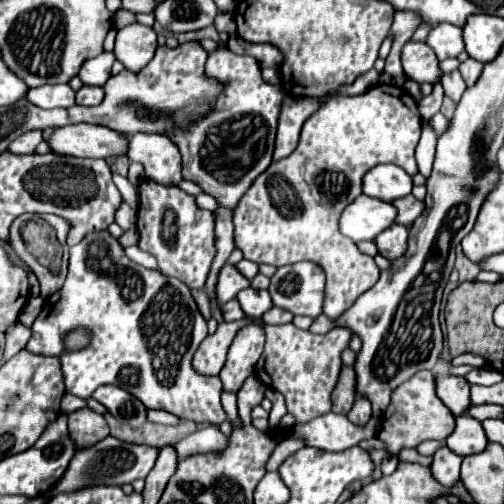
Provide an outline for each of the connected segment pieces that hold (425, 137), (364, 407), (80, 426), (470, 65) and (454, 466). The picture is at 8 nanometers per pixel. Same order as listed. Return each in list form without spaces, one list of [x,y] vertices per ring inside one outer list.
[[[424,123],[422,127],[422,137],[420,143],[416,147],[416,161],[418,161],[418,169],[424,177],[430,175],[432,171],[432,161],[434,161],[434,153],[436,153],[436,133],[432,129],[430,123]]]
[[[358,397],[356,403],[354,403],[354,407],[352,407],[350,413],[348,413],[348,419],[350,419],[352,423],[356,423],[356,425],[364,425],[364,423],[370,419],[370,415],[372,415],[372,405],[370,405],[370,401],[368,401],[366,397]]]
[[[82,407],[68,415],[68,431],[78,447],[88,447],[108,435],[108,425],[100,413]]]
[[[468,59],[468,61],[464,61],[460,65],[460,73],[462,73],[468,87],[478,81],[478,77],[482,75],[482,69],[484,69],[484,65],[480,61],[476,61],[476,59]]]
[[[446,445],[438,449],[438,453],[434,453],[432,457],[432,463],[430,463],[430,471],[432,471],[432,477],[440,483],[440,485],[446,485],[448,489],[458,483],[458,475],[460,475],[460,463],[462,463],[462,457],[452,453]]]

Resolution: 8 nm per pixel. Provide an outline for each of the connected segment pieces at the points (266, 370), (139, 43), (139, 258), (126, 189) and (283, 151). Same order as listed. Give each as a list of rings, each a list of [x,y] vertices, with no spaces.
[[[258,319],[258,325],[264,327],[266,347],[256,365],[256,373],[266,387],[284,395],[286,409],[296,419],[296,425],[330,413],[332,391],[342,371],[342,351],[350,347],[350,339],[354,333],[338,325],[332,327],[326,335],[300,330],[293,323],[266,325],[262,319]]]
[[[132,23],[118,31],[114,55],[132,73],[142,71],[156,53],[156,31],[152,27]]]
[[[138,245],[126,247],[124,251],[126,251],[126,255],[128,255],[132,261],[136,261],[136,263],[140,263],[140,265],[148,267],[148,269],[156,269],[156,259],[154,259],[150,253],[146,253],[146,251],[138,249]]]
[[[114,175],[114,185],[118,187],[124,203],[128,203],[130,207],[138,207],[138,187],[136,187],[136,185],[132,185],[132,183],[130,183],[126,177],[122,177],[122,175]]]
[[[288,95],[282,103],[280,121],[278,121],[278,135],[276,135],[276,149],[274,149],[274,161],[288,157],[300,137],[300,129],[304,121],[320,107],[320,99],[308,99],[308,97],[292,97]]]

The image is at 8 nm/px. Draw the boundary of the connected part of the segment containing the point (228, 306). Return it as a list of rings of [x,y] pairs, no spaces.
[[[232,299],[232,301],[224,303],[224,305],[220,305],[220,309],[222,309],[222,317],[224,317],[224,321],[238,321],[238,319],[244,317],[244,311],[240,309],[238,299]]]

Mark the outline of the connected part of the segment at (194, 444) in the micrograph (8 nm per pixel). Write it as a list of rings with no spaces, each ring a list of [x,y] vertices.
[[[208,425],[196,433],[184,437],[182,441],[174,443],[174,447],[178,451],[178,457],[186,459],[192,455],[204,455],[208,451],[226,449],[228,447],[228,435],[224,435],[218,425]]]

